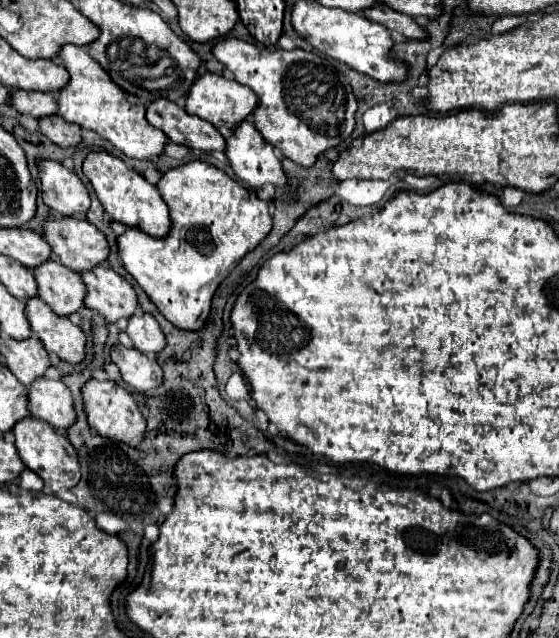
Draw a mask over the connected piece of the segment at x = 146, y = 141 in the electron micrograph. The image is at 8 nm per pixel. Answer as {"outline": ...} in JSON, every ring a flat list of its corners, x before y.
{"outline":[[66,44,60,50,60,60,70,72,70,82,58,94,58,116,70,124,78,124,80,128,100,134,128,158,152,160,164,152,164,146,170,140,166,140,166,134,146,120,146,104,142,104,140,98,136,104,132,96,102,70,102,66,98,66,82,46]]}

